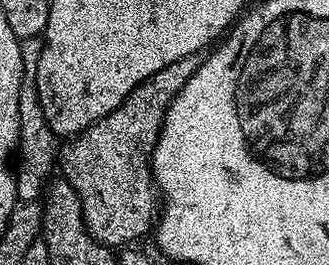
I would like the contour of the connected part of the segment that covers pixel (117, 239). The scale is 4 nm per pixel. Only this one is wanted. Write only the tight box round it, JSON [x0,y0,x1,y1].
[61,54,201,248]

